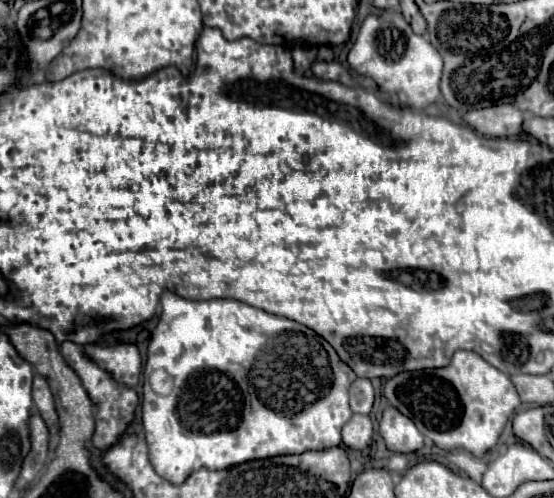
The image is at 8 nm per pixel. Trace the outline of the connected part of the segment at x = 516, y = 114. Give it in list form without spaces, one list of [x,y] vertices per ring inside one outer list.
[[[501,103],[485,109],[471,109],[463,115],[463,121],[487,137],[513,137],[521,131],[523,113],[507,103]]]

